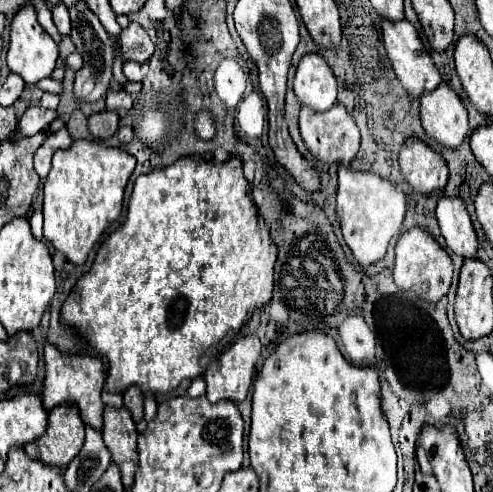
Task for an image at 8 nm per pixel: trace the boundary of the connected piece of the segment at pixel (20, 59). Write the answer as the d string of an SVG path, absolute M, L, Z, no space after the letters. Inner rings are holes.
M31 4L23 6L11 22L11 44L9 44L9 52L7 52L9 70L19 74L27 84L35 84L37 80L51 76L51 72L55 70L55 64L57 64L57 58L59 58L57 42L41 28L35 8Z

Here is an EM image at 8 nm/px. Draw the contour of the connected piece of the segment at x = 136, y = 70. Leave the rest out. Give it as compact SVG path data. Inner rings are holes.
M125 62L123 64L123 74L129 82L139 82L141 80L141 66L137 62Z

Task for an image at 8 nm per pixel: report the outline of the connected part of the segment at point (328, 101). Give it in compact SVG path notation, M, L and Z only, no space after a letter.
M309 54L299 62L293 84L299 104L313 112L327 112L337 102L335 76L319 54Z

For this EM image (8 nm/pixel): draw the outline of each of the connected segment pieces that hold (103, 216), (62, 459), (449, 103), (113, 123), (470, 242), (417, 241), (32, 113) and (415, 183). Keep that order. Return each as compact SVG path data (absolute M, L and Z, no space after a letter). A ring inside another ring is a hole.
M77 140L67 150L53 156L51 172L43 188L43 236L55 250L63 252L73 264L83 264L107 230L111 216L121 216L123 194L129 176L135 170L135 158L121 150L91 140Z
M61 404L59 408L53 408L49 412L45 434L39 440L29 442L25 446L25 454L45 466L55 466L63 470L81 450L83 438L85 424L79 412L75 410L75 406Z
M449 84L421 96L421 126L441 148L457 150L463 144L469 134L467 110Z
M99 112L99 114L93 114L89 118L89 130L95 138L99 140L105 140L105 138L111 138L113 134L117 134L119 130L119 116L117 112Z
M443 196L437 202L437 222L447 248L463 260L477 256L477 236L461 198Z
M411 228L399 236L395 246L395 268L393 278L395 284L407 292L415 292L415 296L427 300L429 304L437 304L443 296L447 296L453 276L453 264L449 254L421 228Z
M41 106L29 108L23 114L23 118L19 120L19 130L25 136L33 136L33 134L45 130L55 118L59 118L59 112L57 110L43 110Z
M407 140L399 152L399 168L415 194L443 192L449 180L443 158L419 140Z

